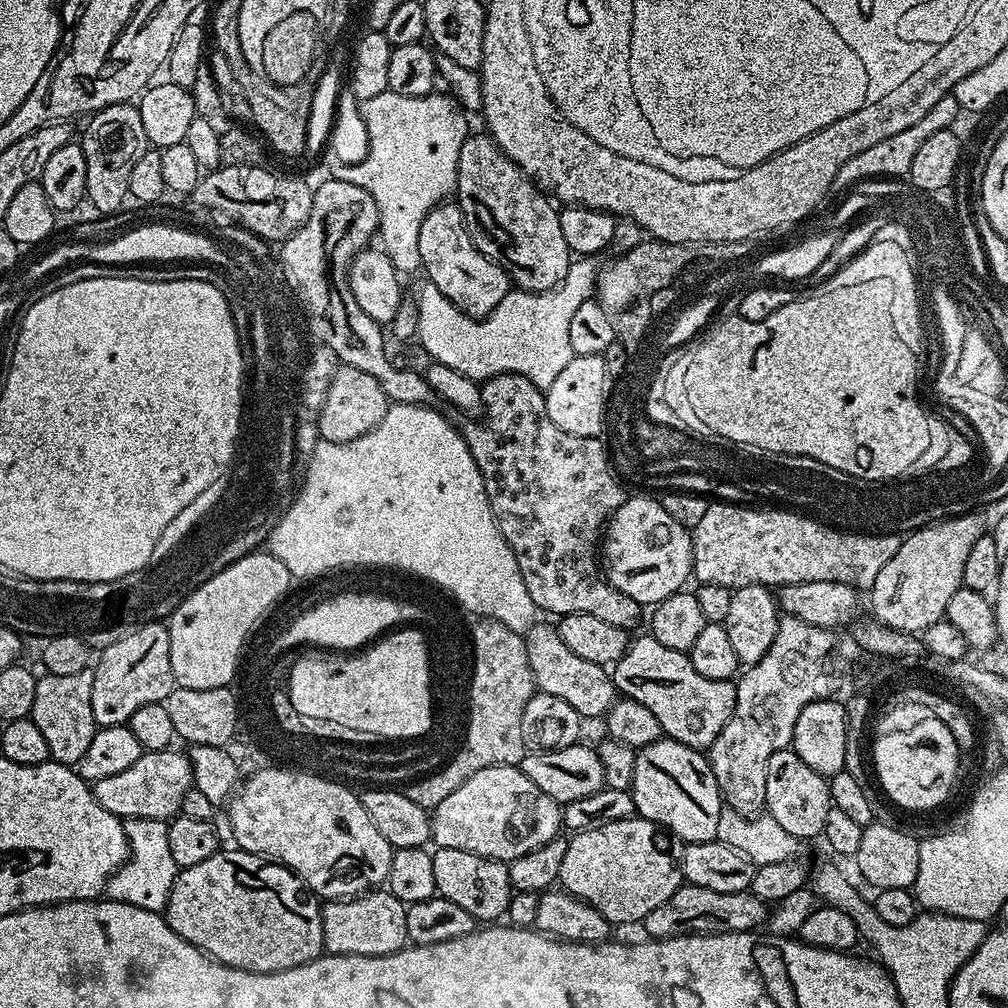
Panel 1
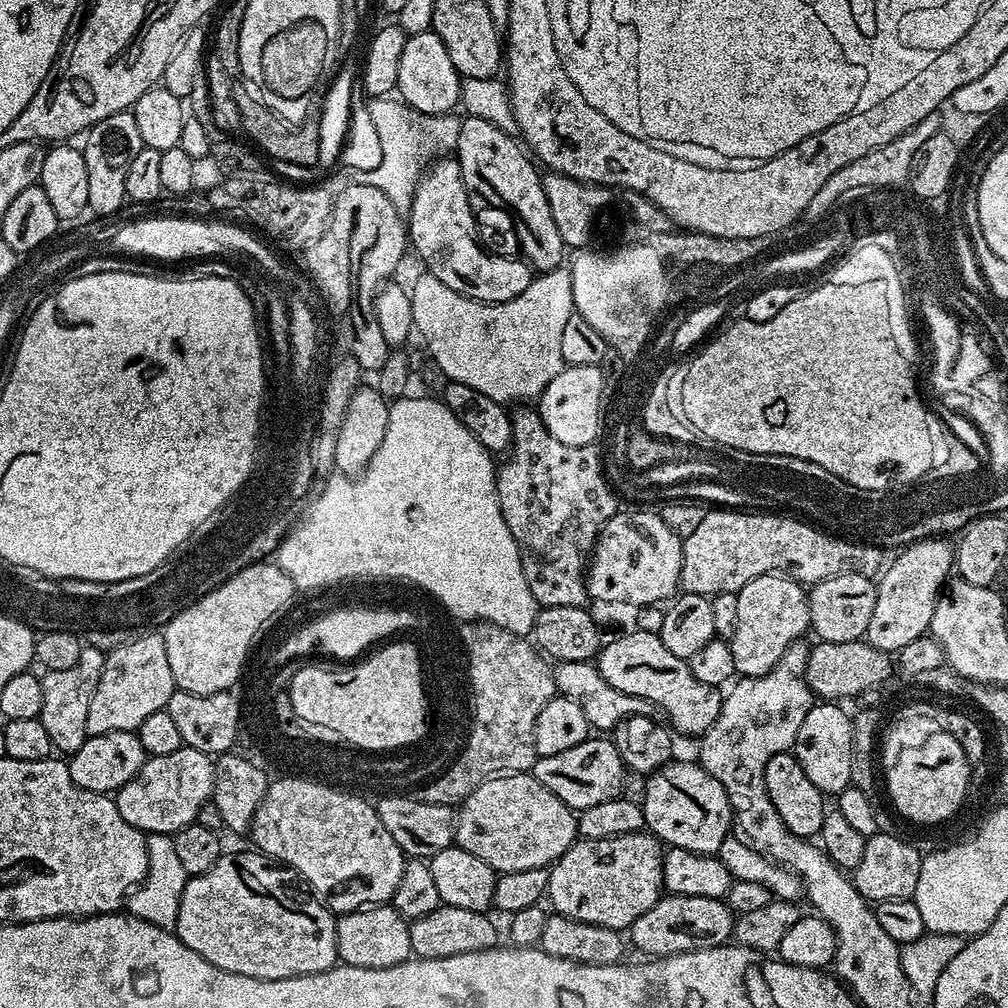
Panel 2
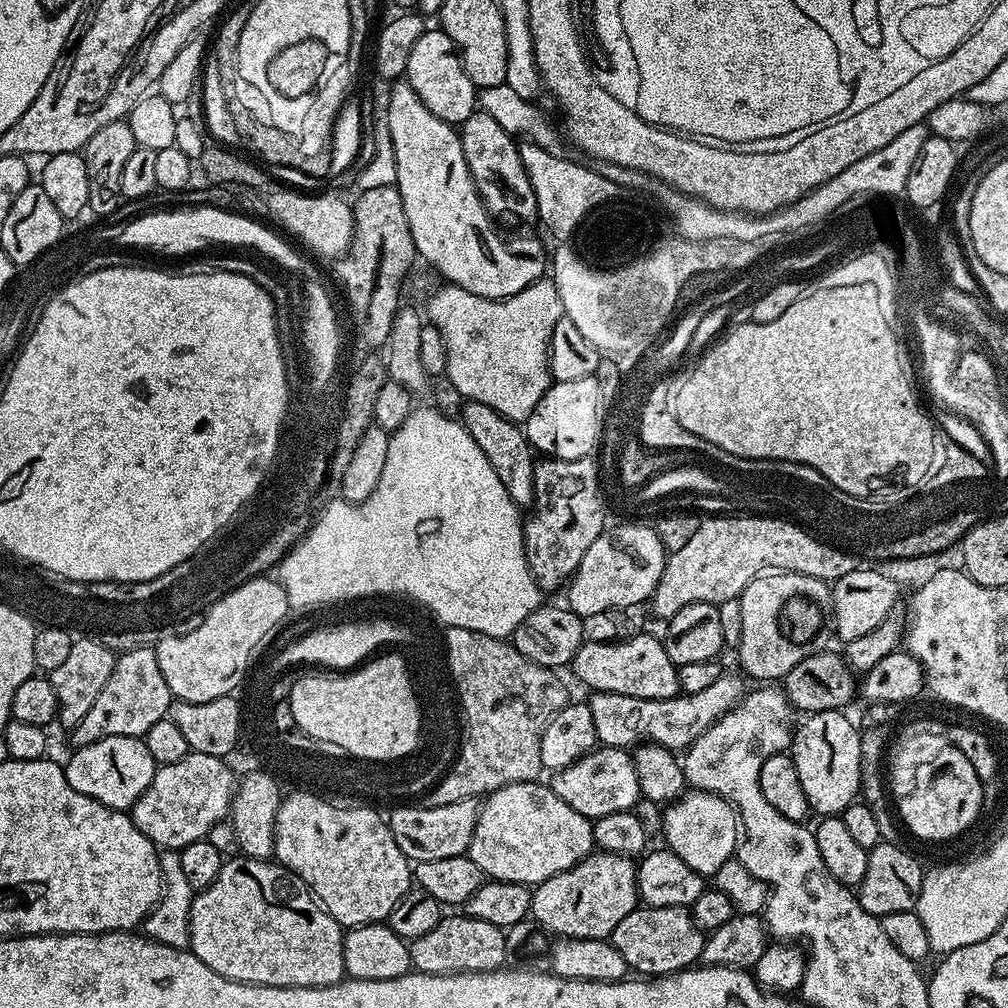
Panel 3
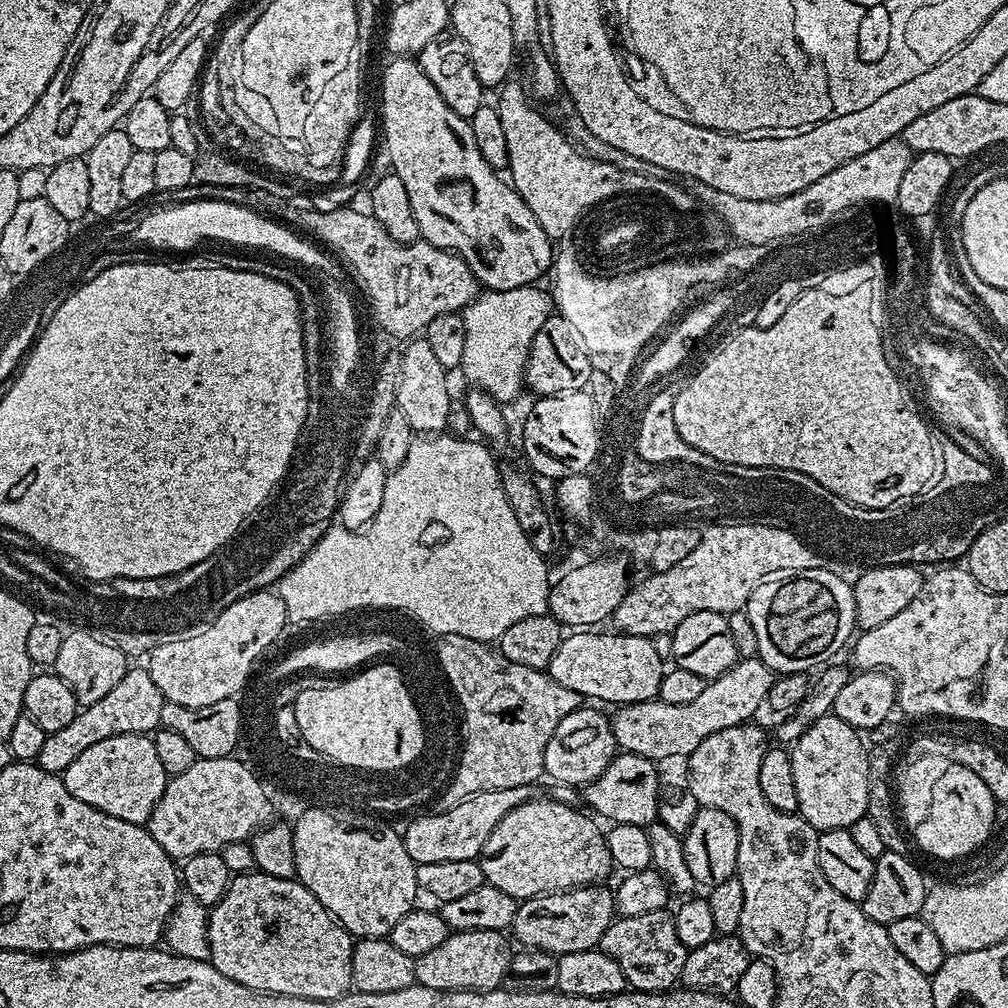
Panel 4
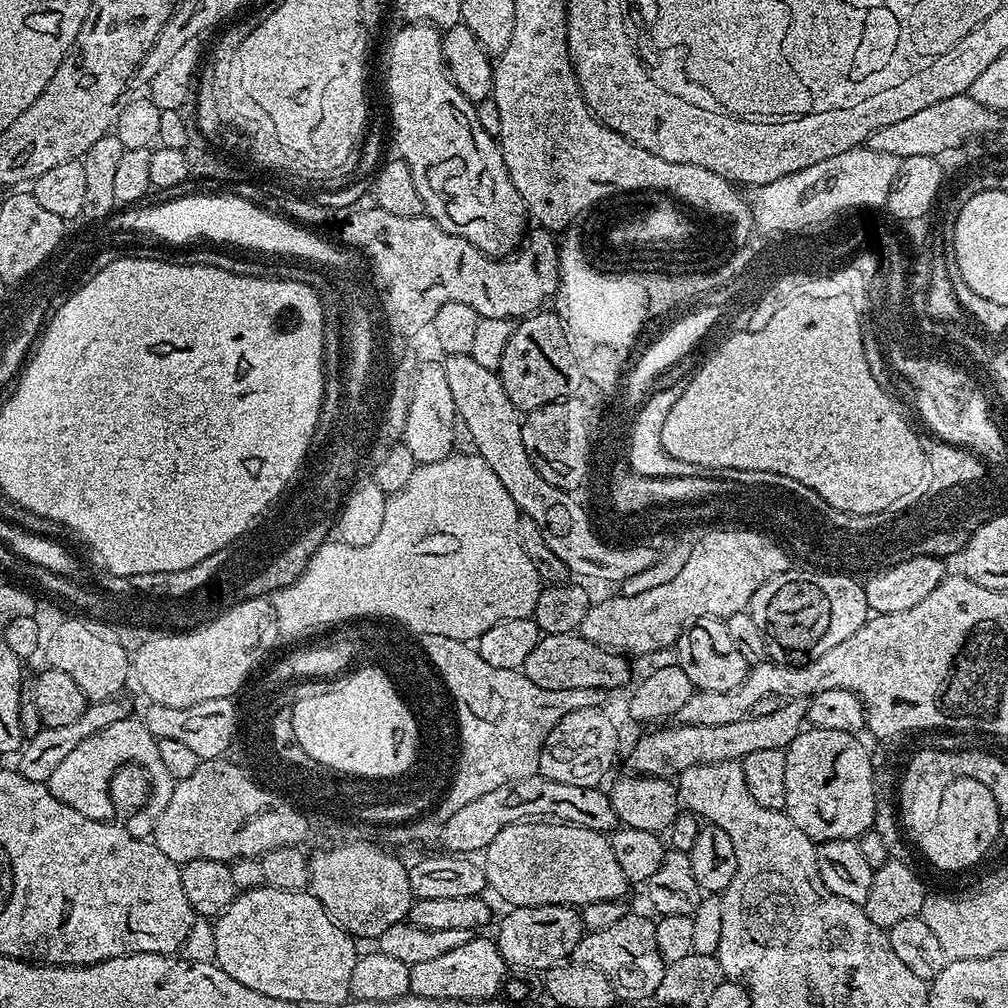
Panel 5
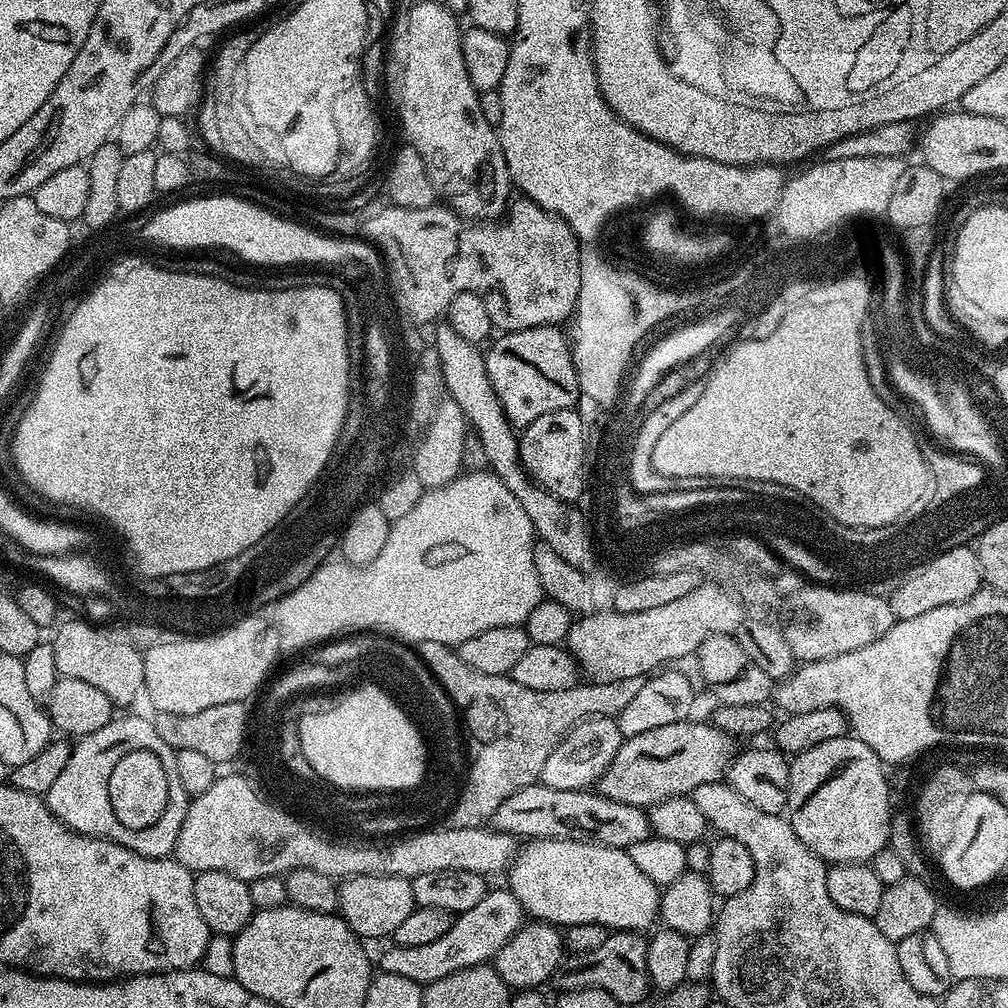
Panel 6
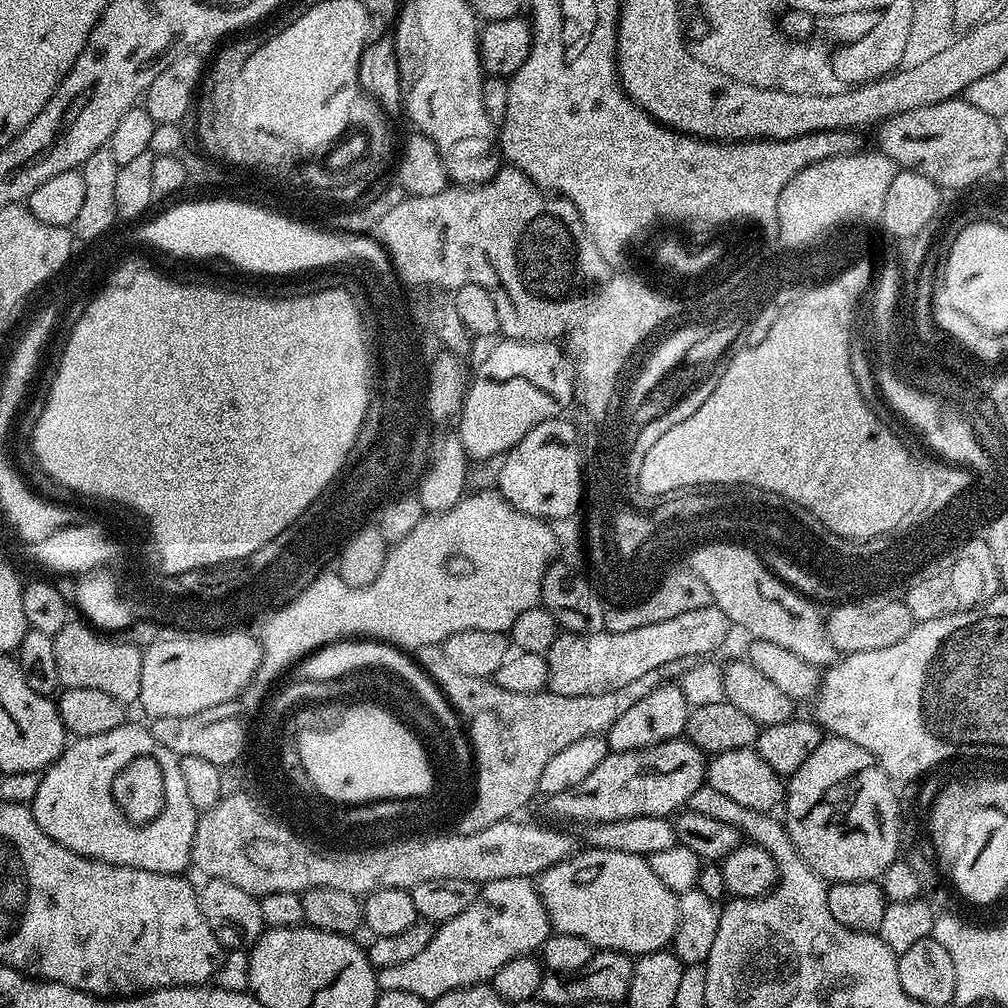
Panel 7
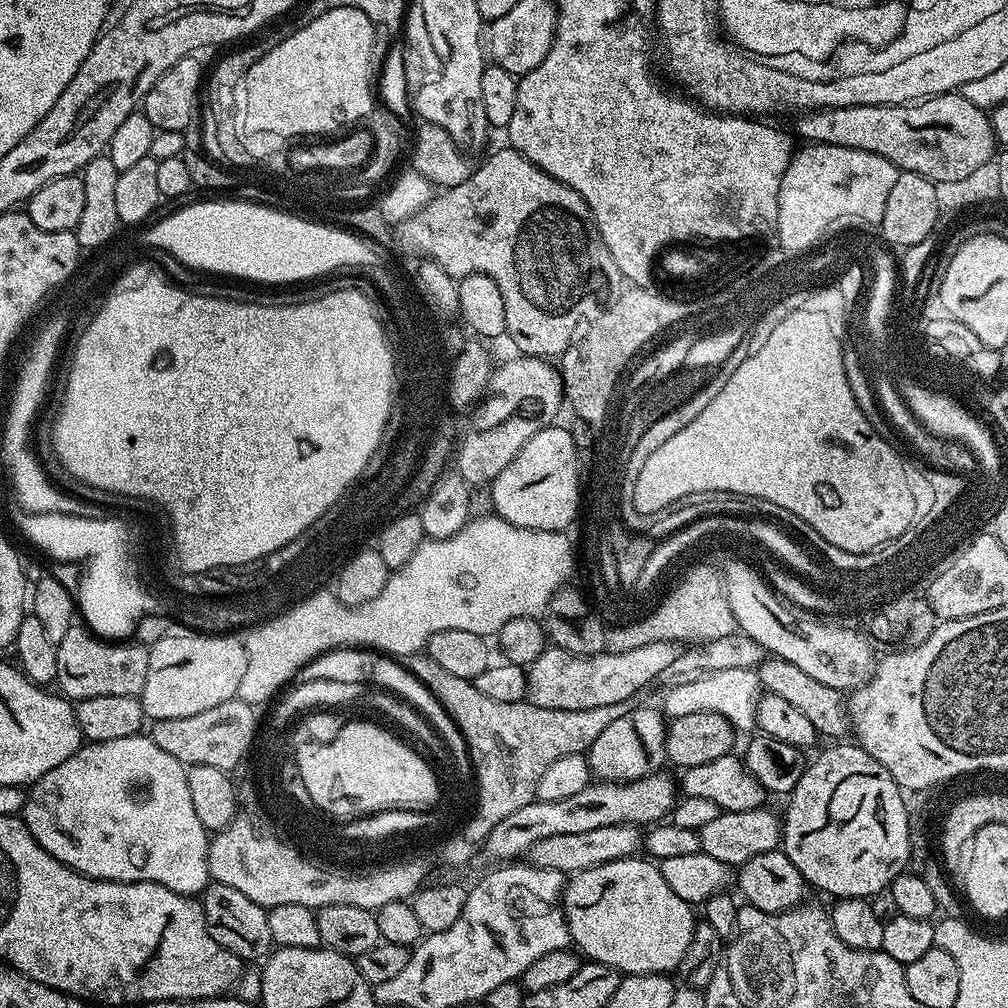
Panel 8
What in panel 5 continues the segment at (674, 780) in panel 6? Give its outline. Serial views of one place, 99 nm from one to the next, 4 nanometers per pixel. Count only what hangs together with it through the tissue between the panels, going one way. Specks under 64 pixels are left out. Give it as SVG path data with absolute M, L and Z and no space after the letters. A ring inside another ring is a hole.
M790 700L784 702L780 710L774 714L767 714L760 717L755 714L748 717L747 720L730 722L727 726L698 726L697 724L680 724L676 728L668 728L665 732L652 732L649 736L644 736L632 748L632 768L633 773L641 776L662 776L665 778L675 777L694 766L695 764L713 764L714 762L726 762L727 760L743 761L745 756L755 754L758 750L785 750L798 738L798 734L805 731L808 724L809 701Z

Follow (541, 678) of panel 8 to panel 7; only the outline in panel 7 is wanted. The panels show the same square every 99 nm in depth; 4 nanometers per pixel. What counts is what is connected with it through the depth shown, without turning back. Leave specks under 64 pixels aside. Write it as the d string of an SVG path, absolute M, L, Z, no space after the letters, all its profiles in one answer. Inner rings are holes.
M715 606L686 610L686 614L678 614L678 618L666 618L666 622L658 622L650 626L638 626L638 630L625 632L591 632L580 636L576 632L561 631L548 647L546 659L548 662L547 691L567 696L582 694L606 694L618 690L618 686L626 686L634 682L634 678L642 678L650 670L658 670L658 666L666 666L675 660L691 661L693 658L704 658L707 652L720 648L728 640L730 621L722 610Z

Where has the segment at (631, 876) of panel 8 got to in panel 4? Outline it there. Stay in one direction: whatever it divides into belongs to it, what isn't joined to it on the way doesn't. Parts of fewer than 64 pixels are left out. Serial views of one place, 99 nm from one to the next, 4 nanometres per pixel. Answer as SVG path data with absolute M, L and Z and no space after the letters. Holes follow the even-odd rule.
M533 798L510 810L510 814L502 818L498 826L494 826L494 834L486 838L482 853L485 881L498 886L504 893L517 897L519 901L541 896L550 890L564 892L567 888L582 888L585 883L603 881L604 872L613 871L614 868L610 850L604 846L605 833L596 832L597 821L591 815L580 816L580 810L579 807L551 798Z

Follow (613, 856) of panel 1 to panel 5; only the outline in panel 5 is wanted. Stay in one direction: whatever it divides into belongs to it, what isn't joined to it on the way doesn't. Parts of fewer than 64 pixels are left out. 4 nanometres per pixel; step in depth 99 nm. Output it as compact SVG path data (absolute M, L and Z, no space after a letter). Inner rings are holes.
M525 904L507 910L509 912L501 918L494 939L509 969L520 974L547 974L551 968L561 967L586 931L583 915L570 904Z

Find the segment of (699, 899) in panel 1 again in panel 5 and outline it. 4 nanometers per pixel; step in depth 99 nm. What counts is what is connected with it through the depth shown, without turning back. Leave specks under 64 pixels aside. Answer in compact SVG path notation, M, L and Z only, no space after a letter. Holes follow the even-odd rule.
M625 914L614 926L597 932L585 931L583 938L574 946L571 963L579 968L602 970L616 988L617 997L624 1000L649 1000L656 995L664 981L664 960L658 948L656 920L648 916Z

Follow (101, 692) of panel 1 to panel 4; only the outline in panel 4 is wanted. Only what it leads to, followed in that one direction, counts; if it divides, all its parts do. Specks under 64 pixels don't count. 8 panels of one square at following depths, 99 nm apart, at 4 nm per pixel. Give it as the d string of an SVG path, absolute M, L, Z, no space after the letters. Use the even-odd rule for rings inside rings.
M129 667L128 673L106 694L99 702L90 706L80 708L77 711L74 722L62 726L62 730L54 730L48 733L46 742L42 742L42 754L38 754L35 763L40 765L42 770L62 774L82 754L82 750L90 750L94 742L102 742L102 738L110 738L118 734L152 734L160 728L162 718L162 706L165 703L162 690L154 686L154 678L150 678L147 667Z

